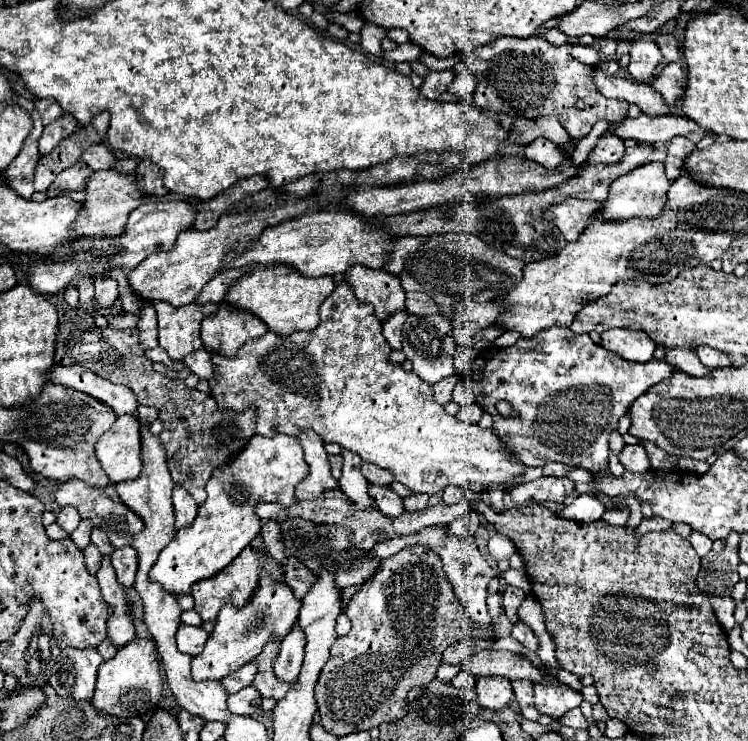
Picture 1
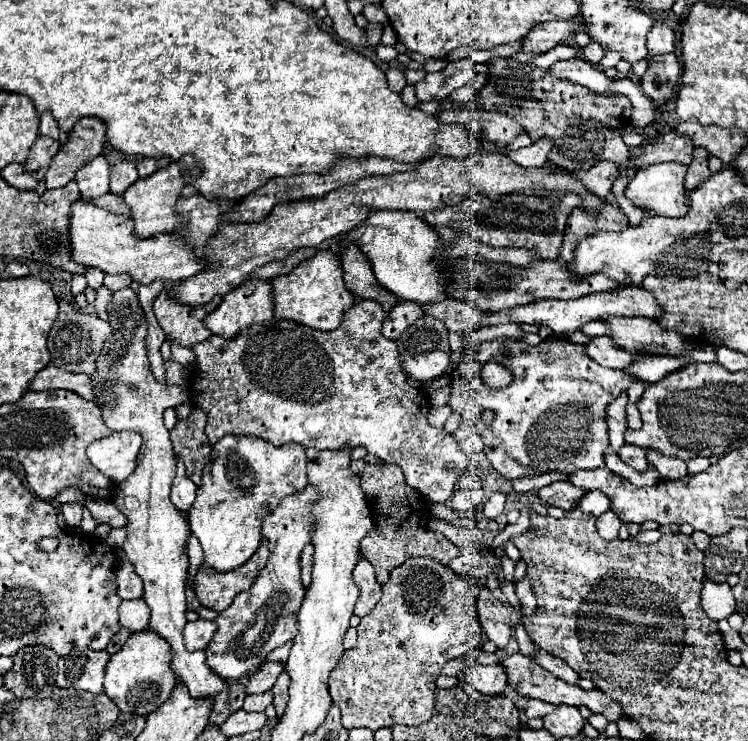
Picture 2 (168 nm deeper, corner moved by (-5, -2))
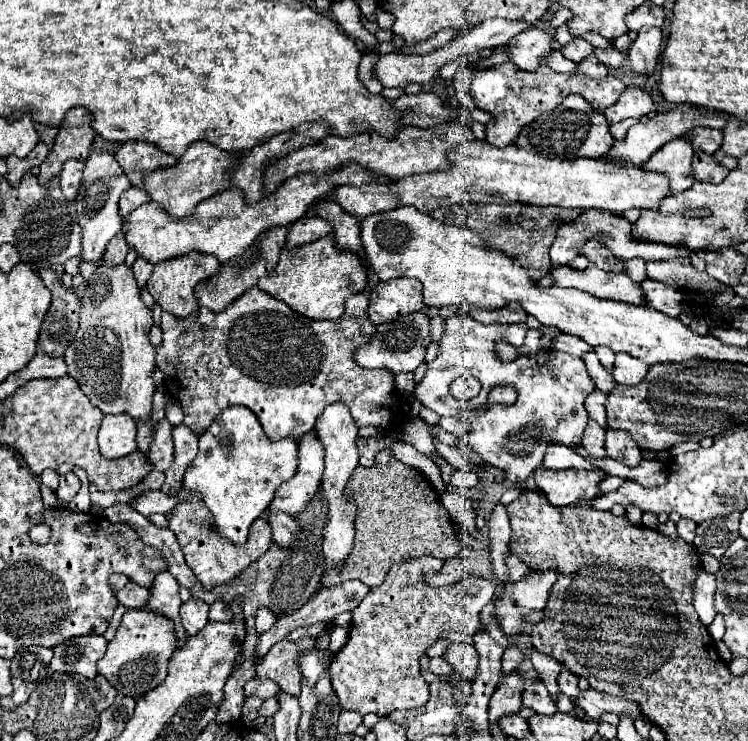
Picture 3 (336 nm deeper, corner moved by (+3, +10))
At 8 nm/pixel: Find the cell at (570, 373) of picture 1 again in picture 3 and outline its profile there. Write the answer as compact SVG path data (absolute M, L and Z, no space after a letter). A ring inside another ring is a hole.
M471 316L447 318L443 338L439 340L439 354L429 364L425 380L415 388L415 396L437 414L459 414L461 418L467 418L471 422L471 432L467 436L469 446L487 464L503 470L507 480L513 484L525 482L537 468L541 468L545 448L551 442L563 446L581 442L589 420L583 402L595 388L585 370L585 362L565 352L541 350L533 356L519 356L513 362L503 362L497 356L495 344L507 342L521 348L526 334L525 323L481 324ZM463 374L473 374L481 382L479 396L469 402L457 400L451 392L451 382L455 376ZM499 382L517 388L517 402L513 406L487 402L489 390ZM479 406L485 406L485 414L477 414Z

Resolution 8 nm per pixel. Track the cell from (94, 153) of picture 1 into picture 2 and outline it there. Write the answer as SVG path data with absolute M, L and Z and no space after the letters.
M97 156L95 160L89 160L87 164L83 164L77 174L75 174L75 182L79 184L81 190L81 198L97 198L109 192L109 164L103 156Z

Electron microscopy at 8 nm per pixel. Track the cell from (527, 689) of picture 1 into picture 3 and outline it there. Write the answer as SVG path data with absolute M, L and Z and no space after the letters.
M523 692L523 706L533 708L537 714L551 716L557 712L555 702L551 700L549 694L533 694L533 692Z

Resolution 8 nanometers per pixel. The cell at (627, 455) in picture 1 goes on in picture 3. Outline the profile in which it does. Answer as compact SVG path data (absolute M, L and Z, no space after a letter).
M611 428L607 430L605 452L609 458L619 460L629 468L633 468L641 462L641 448L635 444L631 434L625 430L611 430Z

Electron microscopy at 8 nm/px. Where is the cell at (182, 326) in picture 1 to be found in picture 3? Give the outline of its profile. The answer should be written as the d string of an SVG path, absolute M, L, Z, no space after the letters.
M189 252L183 254L181 258L171 258L171 260L163 260L159 264L155 264L155 270L147 282L147 288L151 292L151 296L155 298L155 302L161 304L163 310L179 316L179 318L187 318L189 314L193 314L199 304L197 304L197 294L195 294L195 286L207 278L211 278L213 274L219 272L219 260L211 254L201 254L201 252Z

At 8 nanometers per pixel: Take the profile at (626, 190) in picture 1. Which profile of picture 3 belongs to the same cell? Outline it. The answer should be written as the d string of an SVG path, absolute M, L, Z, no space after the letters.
M675 138L667 144L663 144L645 164L645 168L649 172L659 172L659 174L667 174L669 184L671 184L671 192L683 192L687 188L693 186L695 178L693 178L693 168L691 168L691 160L693 160L693 148L691 148L691 140L687 138Z

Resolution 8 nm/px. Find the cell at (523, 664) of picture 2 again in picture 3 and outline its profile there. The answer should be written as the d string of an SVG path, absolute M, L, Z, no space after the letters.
M593 688L583 690L577 698L577 706L585 710L585 714L593 720L599 720L603 714L611 712L615 716L629 716L629 718L641 718L639 706L633 704L633 700L625 700L619 696L611 696L605 692L597 692Z

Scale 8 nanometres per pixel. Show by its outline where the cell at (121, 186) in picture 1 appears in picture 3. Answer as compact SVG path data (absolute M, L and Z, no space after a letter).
M199 140L187 148L187 152L181 156L177 166L161 168L145 176L147 194L151 196L153 202L159 202L171 216L177 216L177 218L189 216L191 212L195 212L195 206L199 202L227 190L227 168L235 168L235 164L239 164L241 158L243 158L243 152L233 154L233 152L215 148L209 142Z

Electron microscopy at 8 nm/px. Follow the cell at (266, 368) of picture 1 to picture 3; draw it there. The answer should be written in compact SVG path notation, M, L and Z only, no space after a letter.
M251 288L223 312L211 312L209 308L201 306L197 314L187 316L187 320L179 320L177 316L171 316L171 312L163 312L163 344L157 348L157 366L167 376L163 386L171 398L181 402L185 412L183 424L197 434L203 434L221 410L241 404L257 414L265 434L271 440L281 440L287 436L301 438L303 432L313 430L315 420L323 414L323 410L337 400L349 406L357 426L371 424L377 428L397 428L403 424L403 420L407 420L407 414L403 412L403 404L399 402L393 386L393 374L387 370L357 368L353 360L353 352L375 334L375 324L367 316L367 304L369 290L351 294L339 320L319 322L293 312L285 302L279 302L263 290Z

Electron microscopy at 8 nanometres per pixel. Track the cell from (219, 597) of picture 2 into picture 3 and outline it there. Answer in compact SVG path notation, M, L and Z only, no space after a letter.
M195 496L195 500L177 502L175 508L171 512L167 512L167 520L169 520L169 528L179 538L179 544L185 552L185 560L187 560L189 568L195 572L197 580L205 588L215 588L215 586L221 586L227 580L235 578L251 562L259 560L269 550L269 544L271 544L271 528L265 518L257 518L251 524L249 540L245 542L245 546L227 544L227 540L223 540L223 536L219 536L219 532L215 532L215 526L211 524L211 514L207 512L207 508L203 508L203 500L199 500L199 496Z

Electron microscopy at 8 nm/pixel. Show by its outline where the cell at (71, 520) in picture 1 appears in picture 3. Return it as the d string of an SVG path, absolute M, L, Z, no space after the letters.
M73 472L63 474L63 476L59 478L57 496L59 496L63 502L71 502L71 500L75 498L75 494L79 492L79 488L81 488L81 482L79 482L79 478L77 478Z

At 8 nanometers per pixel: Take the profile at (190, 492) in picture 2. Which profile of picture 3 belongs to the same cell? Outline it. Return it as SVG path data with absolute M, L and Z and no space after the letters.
M167 418L159 420L155 424L153 442L151 442L151 448L149 448L149 460L155 466L155 470L161 470L161 472L165 472L171 466L171 462L173 462L171 430L173 430L173 426L169 424Z

